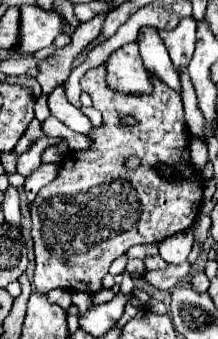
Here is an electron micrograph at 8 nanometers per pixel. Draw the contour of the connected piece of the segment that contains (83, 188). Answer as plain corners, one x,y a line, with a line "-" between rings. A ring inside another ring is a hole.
92,68
80,80
82,90
88,92
94,102
94,108
102,112
104,126
94,128
94,132
90,134
92,146
88,150
66,154
56,180
52,180
38,192
36,200
30,206
32,238
36,252
34,286
42,294
48,294
54,288
78,290
88,294
100,292
102,278
118,256
122,256
128,248
136,244
158,244
162,242
162,238
188,230
194,224
198,216
198,206
202,202
202,186
198,184
194,168
190,168
188,132
180,94
168,88
158,78
154,78
154,94
150,96
130,98
124,94
114,94
112,90
106,88
104,74
106,74
104,68
-
126,116
134,116
138,122
134,126
122,124
122,118
-
128,156
138,156
142,160
142,166
136,170
126,170
122,166
122,160
-
158,164
170,164
182,176
182,180
180,182
164,180
154,170

